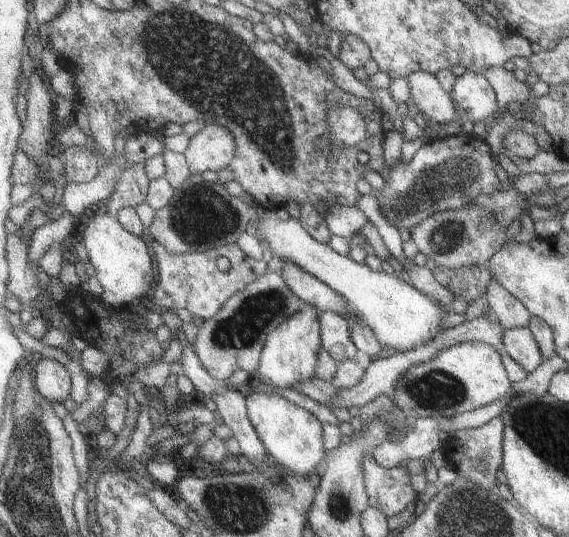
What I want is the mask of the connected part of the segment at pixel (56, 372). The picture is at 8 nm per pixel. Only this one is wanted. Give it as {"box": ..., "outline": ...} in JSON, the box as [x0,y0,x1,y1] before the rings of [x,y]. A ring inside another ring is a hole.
{"box":[35,359,73,403],"outline":[[[35,359],[36,382],[39,393],[51,403],[63,403],[72,397],[73,381],[69,369],[53,359]]]}

